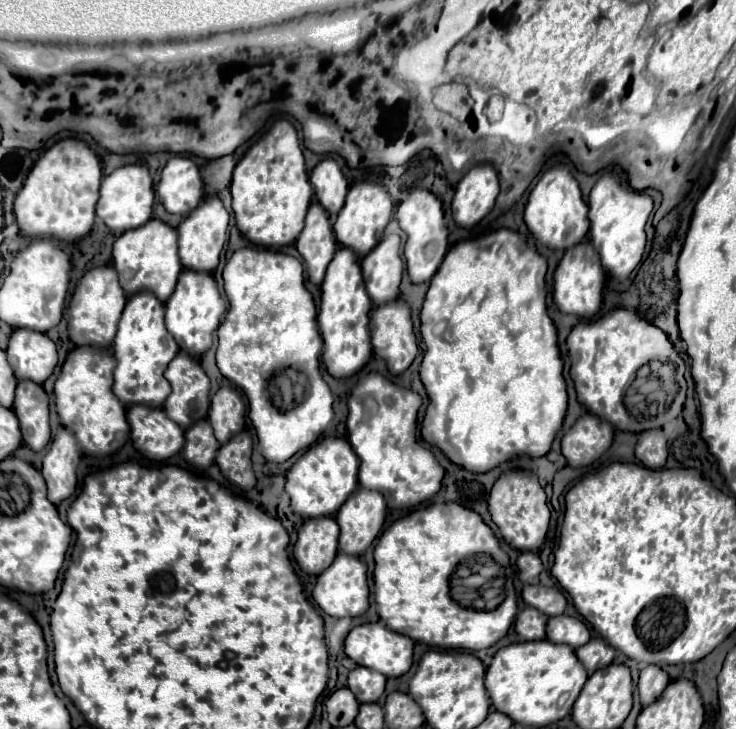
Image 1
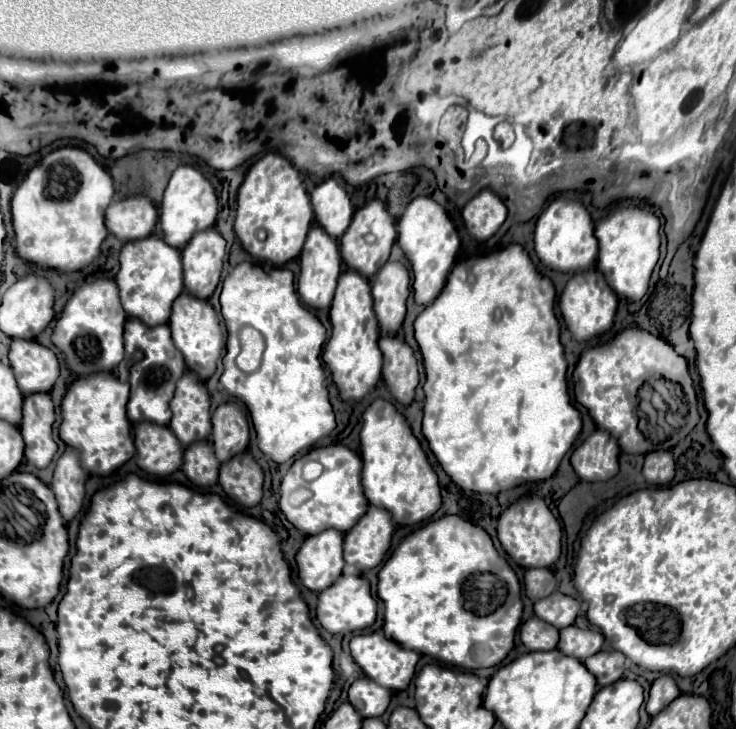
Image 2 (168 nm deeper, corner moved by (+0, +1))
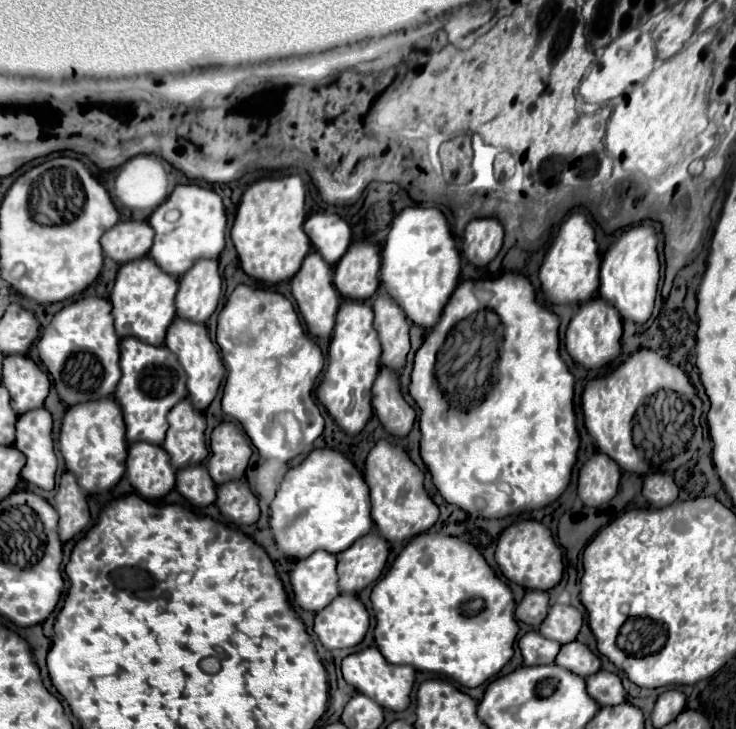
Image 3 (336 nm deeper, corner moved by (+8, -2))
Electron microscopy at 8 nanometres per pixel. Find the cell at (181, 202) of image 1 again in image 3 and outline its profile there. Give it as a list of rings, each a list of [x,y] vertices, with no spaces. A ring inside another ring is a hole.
[[[177,185],[147,219],[155,231],[149,257],[169,275],[181,277],[197,259],[219,259],[225,249],[225,205],[221,195],[199,185]]]

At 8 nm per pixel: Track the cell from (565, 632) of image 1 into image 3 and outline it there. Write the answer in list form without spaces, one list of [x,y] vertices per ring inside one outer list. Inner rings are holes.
[[[573,641],[573,643],[563,645],[555,663],[559,667],[565,667],[567,671],[571,671],[575,675],[581,675],[581,677],[595,675],[601,669],[599,657],[595,657],[589,651],[589,647],[583,645],[583,643],[579,643],[579,641]]]

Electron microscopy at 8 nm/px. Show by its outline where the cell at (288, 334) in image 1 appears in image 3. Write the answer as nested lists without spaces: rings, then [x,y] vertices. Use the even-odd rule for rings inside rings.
[[[239,285],[217,319],[217,343],[227,367],[223,411],[243,425],[263,459],[291,461],[323,431],[315,387],[323,369],[317,343],[303,331],[287,297],[267,289]]]

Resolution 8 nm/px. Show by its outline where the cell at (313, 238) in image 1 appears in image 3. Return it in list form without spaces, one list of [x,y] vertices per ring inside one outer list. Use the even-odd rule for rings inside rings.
[[[313,251],[305,257],[301,271],[291,279],[291,293],[297,301],[299,313],[307,325],[309,335],[331,339],[333,327],[335,327],[335,315],[337,315],[337,309],[341,303],[341,295],[333,287],[333,267],[329,263],[325,263],[317,251]]]

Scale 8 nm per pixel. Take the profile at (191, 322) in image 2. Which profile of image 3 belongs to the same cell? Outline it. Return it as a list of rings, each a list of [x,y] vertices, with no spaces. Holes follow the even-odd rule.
[[[175,319],[171,323],[165,345],[167,345],[167,349],[171,349],[177,355],[177,361],[181,363],[183,371],[187,373],[187,389],[189,389],[189,399],[191,399],[193,407],[197,407],[197,411],[205,413],[207,407],[211,405],[211,401],[215,399],[219,385],[225,377],[225,365],[219,355],[219,349],[211,343],[209,333],[203,325],[189,323],[185,319]]]

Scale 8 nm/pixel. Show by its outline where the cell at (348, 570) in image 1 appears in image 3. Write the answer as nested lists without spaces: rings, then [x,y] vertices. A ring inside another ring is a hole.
[[[341,593],[325,611],[315,615],[315,633],[323,647],[345,649],[363,641],[369,629],[369,613],[357,595]]]

